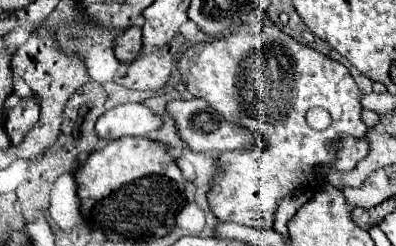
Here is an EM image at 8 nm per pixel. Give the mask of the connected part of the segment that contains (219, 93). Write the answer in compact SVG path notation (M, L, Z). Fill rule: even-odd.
M268 16L254 24L242 24L226 38L202 42L186 50L178 62L178 70L192 96L204 98L228 122L246 128L266 142L264 150L218 154L218 172L212 178L206 198L220 222L272 230L274 212L286 194L322 184L316 168L324 168L336 160L338 138L362 138L368 130L360 118L360 90L348 68L296 42L274 26ZM316 106L328 110L332 116L332 126L322 132L306 124L306 112Z

